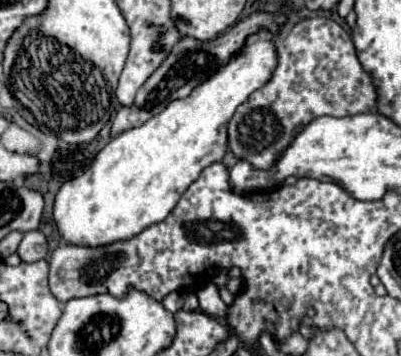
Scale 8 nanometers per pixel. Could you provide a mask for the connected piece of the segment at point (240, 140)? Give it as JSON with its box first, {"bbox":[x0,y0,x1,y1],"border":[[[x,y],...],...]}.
{"bbox":[227,17,377,169],"border":[[[307,17],[289,25],[277,37],[275,53],[277,67],[271,79],[261,89],[253,91],[249,99],[237,107],[235,115],[227,125],[227,141],[231,153],[237,159],[247,161],[253,169],[271,169],[277,163],[277,159],[281,159],[281,153],[289,147],[289,143],[293,143],[297,127],[305,127],[321,115],[347,117],[357,113],[369,113],[375,109],[377,103],[377,89],[373,85],[371,75],[363,69],[363,65],[357,59],[351,35],[327,17]]]}

